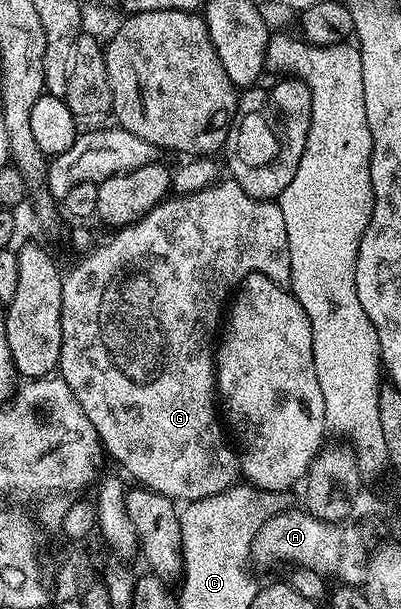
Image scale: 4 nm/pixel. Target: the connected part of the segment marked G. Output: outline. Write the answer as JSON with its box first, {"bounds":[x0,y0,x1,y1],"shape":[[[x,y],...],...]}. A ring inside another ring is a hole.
{"bounds":[59,179,291,503],"shape":[[[221,179],[203,191],[170,196],[156,205],[146,217],[141,217],[132,225],[118,228],[114,233],[117,234],[110,241],[103,242],[94,253],[86,252],[86,257],[70,273],[64,274],[61,283],[63,303],[59,375],[75,395],[79,407],[83,407],[87,419],[91,419],[102,450],[106,454],[110,453],[137,480],[134,482],[140,483],[146,489],[159,491],[177,503],[198,501],[222,493],[238,484],[239,457],[234,446],[225,442],[226,430],[219,420],[219,405],[215,400],[215,338],[223,321],[223,310],[244,277],[252,273],[262,273],[272,281],[288,282],[291,275],[291,251],[287,243],[287,223],[283,223],[283,211],[276,200],[260,201],[244,193],[236,181]]]}

